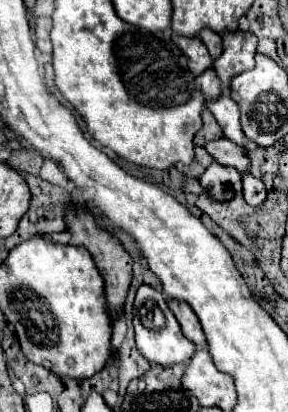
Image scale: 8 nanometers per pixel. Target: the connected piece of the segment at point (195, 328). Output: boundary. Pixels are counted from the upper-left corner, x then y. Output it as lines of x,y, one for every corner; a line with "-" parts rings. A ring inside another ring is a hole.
167,299
169,303
169,309
175,313
179,325
181,325
181,331
183,335
193,341
197,347
207,347
207,339
205,339
205,333
201,329
201,323
197,319
197,315
193,313
193,309
183,303
183,301
175,301
175,299

